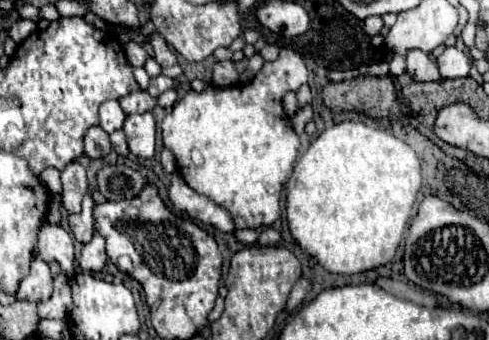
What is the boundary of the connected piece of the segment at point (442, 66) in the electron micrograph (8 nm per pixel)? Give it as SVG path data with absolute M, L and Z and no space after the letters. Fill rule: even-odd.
M449 46L443 50L443 54L437 58L437 66L439 66L439 74L443 78L465 78L465 76L469 76L469 60L455 46Z

